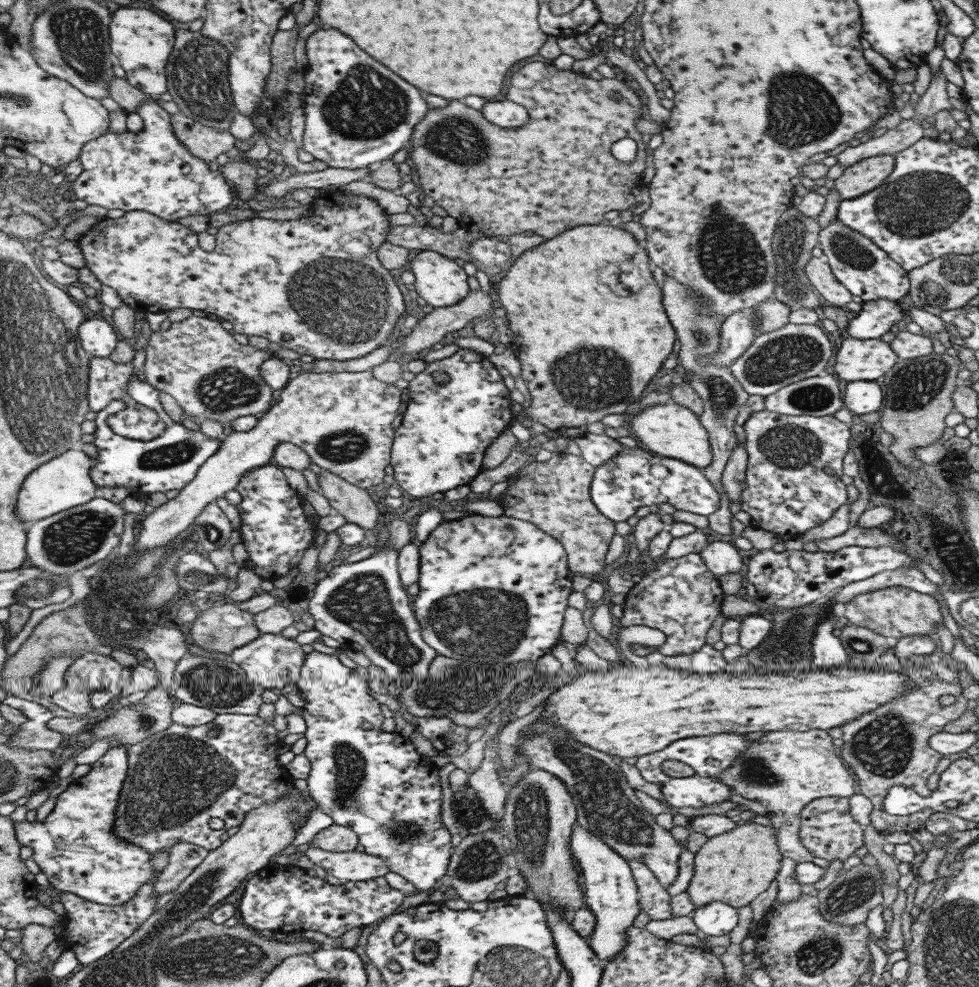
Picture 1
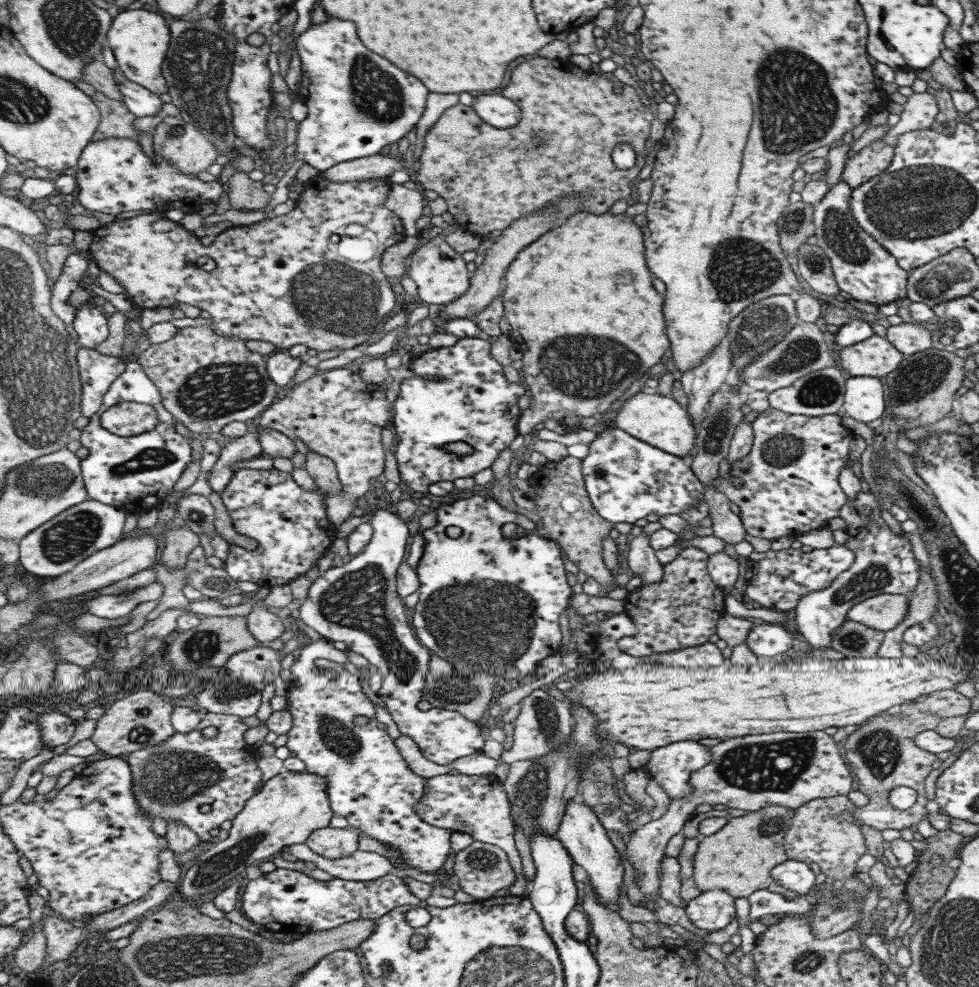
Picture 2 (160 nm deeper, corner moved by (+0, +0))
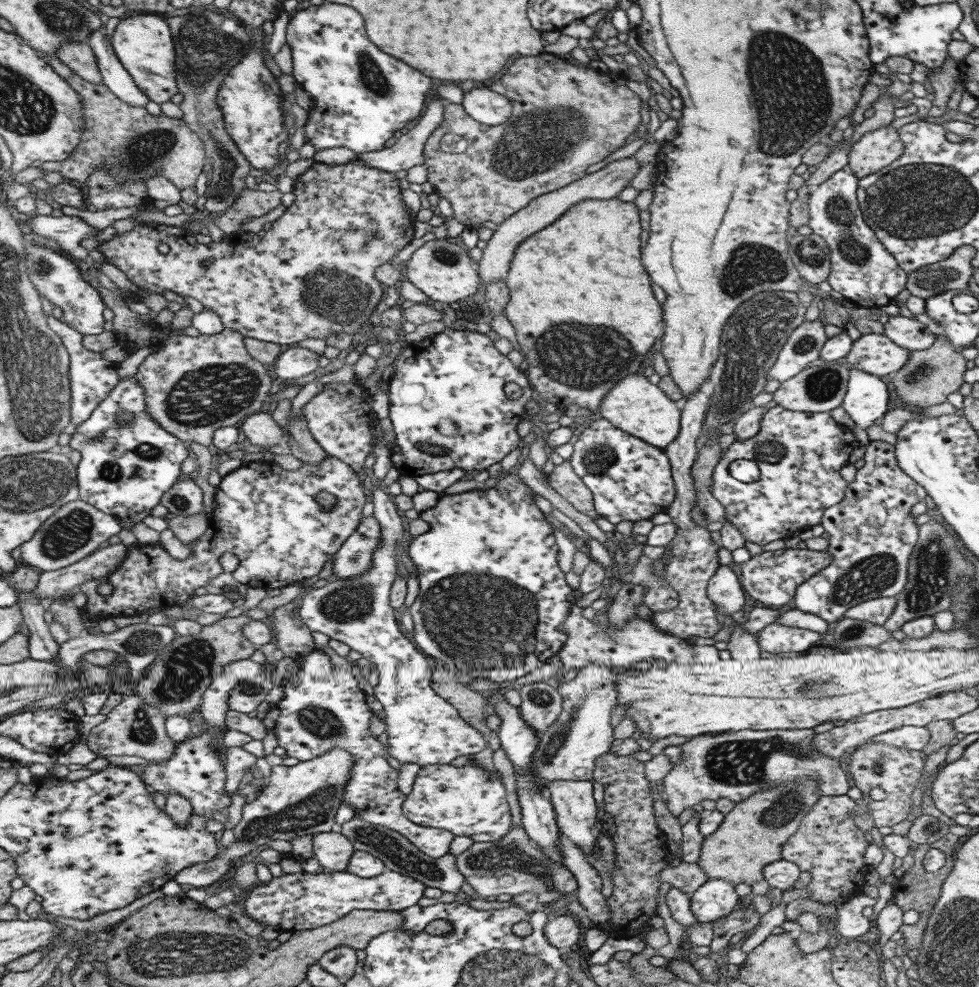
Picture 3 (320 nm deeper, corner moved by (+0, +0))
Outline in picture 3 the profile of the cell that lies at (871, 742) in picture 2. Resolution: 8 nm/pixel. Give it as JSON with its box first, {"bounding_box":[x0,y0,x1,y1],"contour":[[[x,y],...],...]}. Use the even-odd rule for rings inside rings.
{"bounding_box":[847,742,927,827],"contour":[[[869,742],[857,746],[850,753],[847,770],[852,776],[854,786],[861,791],[863,802],[867,804],[867,816],[873,821],[874,826],[890,827],[905,820],[907,814],[911,813],[911,791],[921,776],[927,754],[911,752],[883,743]],[[873,788],[883,790],[885,798],[877,800],[877,802],[871,800],[869,790],[873,790]]]}

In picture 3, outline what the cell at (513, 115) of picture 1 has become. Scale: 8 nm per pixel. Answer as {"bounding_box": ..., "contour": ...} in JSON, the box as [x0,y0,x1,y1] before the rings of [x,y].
{"bounding_box":[460,88,512,125],"contour":[[[475,88],[463,93],[460,105],[473,120],[484,125],[501,124],[512,111],[506,96],[487,88]]]}

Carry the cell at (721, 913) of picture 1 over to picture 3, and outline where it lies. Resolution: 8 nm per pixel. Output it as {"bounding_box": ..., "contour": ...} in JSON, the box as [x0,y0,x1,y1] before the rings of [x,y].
{"bounding_box":[690,879,740,923],"contour":[[[707,879],[691,894],[690,909],[699,923],[712,923],[725,917],[740,902],[733,885],[726,880]]]}

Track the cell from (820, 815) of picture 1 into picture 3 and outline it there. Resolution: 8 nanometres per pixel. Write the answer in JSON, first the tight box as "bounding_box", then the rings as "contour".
{"bounding_box":[781,795,868,905],"contour":[[[846,795],[820,796],[817,803],[809,808],[805,817],[801,819],[795,834],[789,836],[781,847],[781,859],[792,862],[801,872],[809,872],[809,883],[806,887],[809,890],[809,898],[812,902],[836,905],[862,894],[862,888],[866,884],[865,875],[867,871],[867,866],[863,863],[863,852],[865,852],[868,842],[854,821],[855,808],[855,801]]]}

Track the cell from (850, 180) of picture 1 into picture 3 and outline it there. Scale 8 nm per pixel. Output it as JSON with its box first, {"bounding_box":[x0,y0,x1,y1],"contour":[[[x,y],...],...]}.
{"bounding_box":[845,125,904,180],"contour":[[[885,125],[867,130],[850,146],[845,168],[859,180],[891,164],[902,152],[904,146],[894,128]]]}

